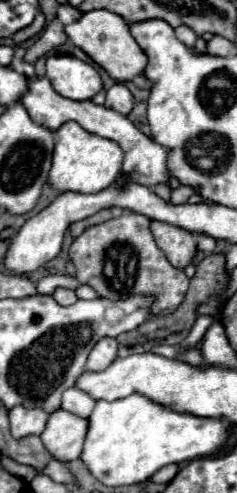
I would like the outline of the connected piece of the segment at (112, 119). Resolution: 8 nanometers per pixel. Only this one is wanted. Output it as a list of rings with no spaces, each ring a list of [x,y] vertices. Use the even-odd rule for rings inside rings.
[[[33,77],[29,79],[29,91],[21,97],[21,103],[25,103],[25,109],[29,111],[29,115],[33,115],[33,119],[37,119],[37,123],[45,123],[45,127],[49,127],[51,131],[59,129],[63,123],[67,121],[75,121],[79,123],[85,131],[113,139],[125,153],[123,159],[123,173],[145,187],[155,187],[155,185],[169,185],[171,173],[167,167],[167,157],[169,157],[169,149],[159,145],[157,141],[153,141],[151,137],[147,137],[145,133],[141,133],[125,115],[107,109],[105,105],[95,105],[93,101],[73,101],[73,99],[65,99],[61,97],[49,83],[47,77]]]

